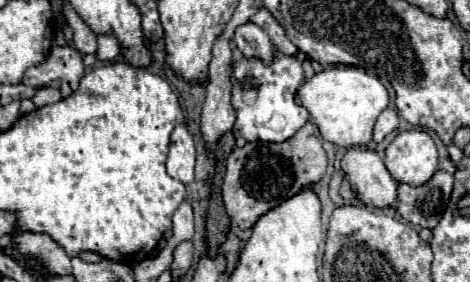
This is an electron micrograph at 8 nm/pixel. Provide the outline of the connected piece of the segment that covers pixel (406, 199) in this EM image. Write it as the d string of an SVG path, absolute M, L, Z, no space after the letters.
M436 171L434 177L424 187L412 187L402 183L398 187L394 207L406 221L418 227L434 229L448 205L450 193L452 193L452 175L446 171Z

